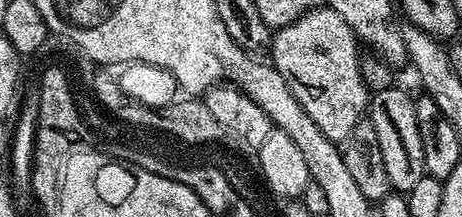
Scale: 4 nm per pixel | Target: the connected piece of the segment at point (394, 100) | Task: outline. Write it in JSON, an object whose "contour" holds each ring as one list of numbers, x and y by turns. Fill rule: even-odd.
{"contour":[[396,85,389,89,381,89,374,92,369,99,369,118,377,133,377,146,381,148,381,161,385,161,385,173,389,173,389,181,396,192,406,193,413,189,413,184,421,181,421,177,427,174,425,169,425,157,421,150,421,133,417,130,417,109,415,99,407,91,402,91,402,86]]}

